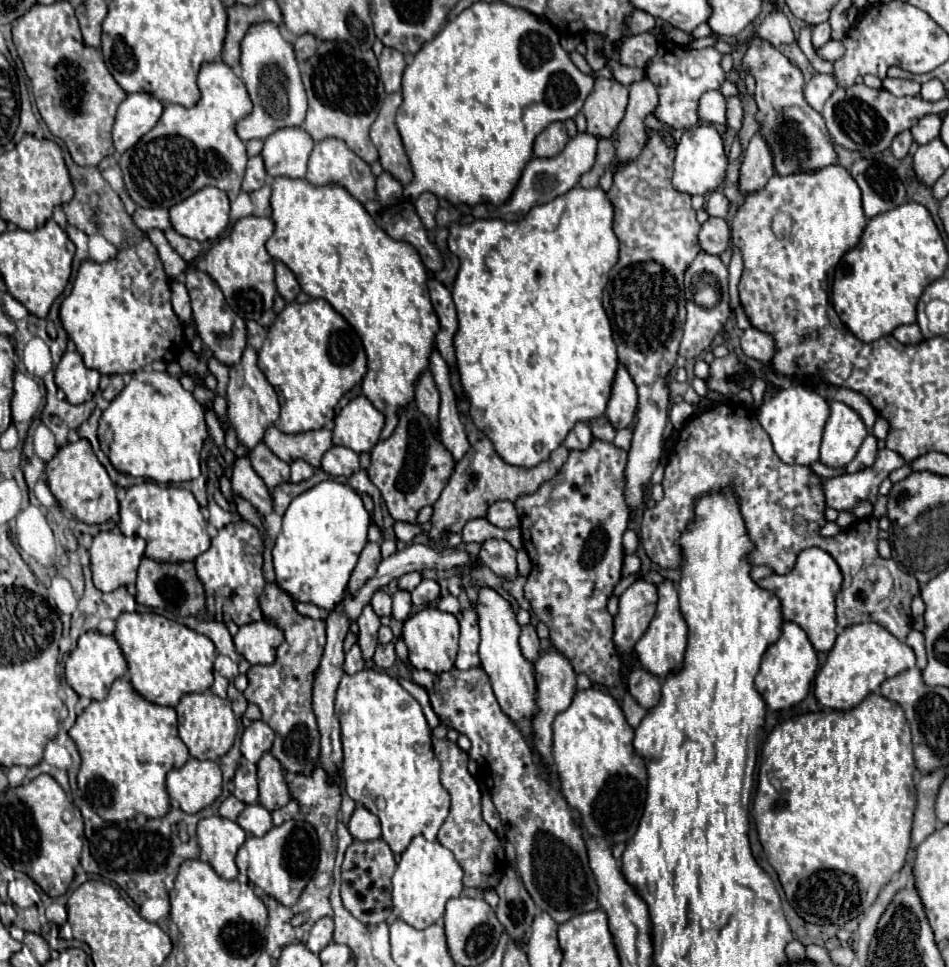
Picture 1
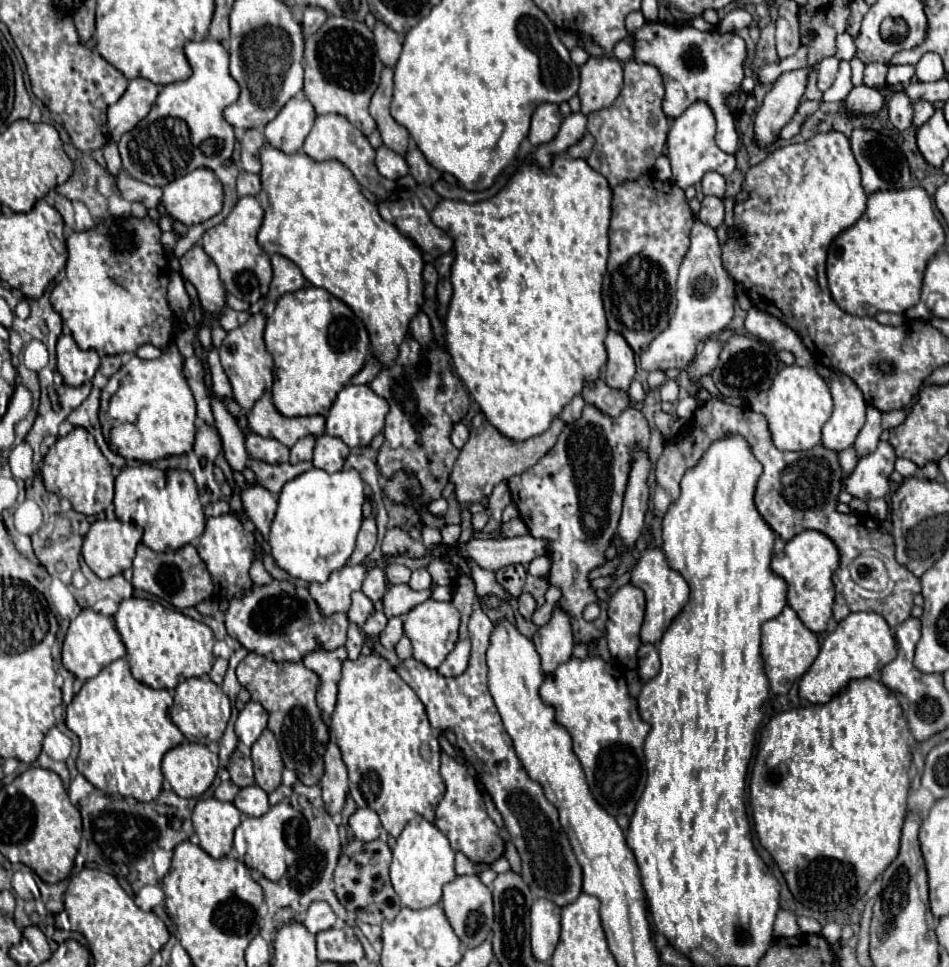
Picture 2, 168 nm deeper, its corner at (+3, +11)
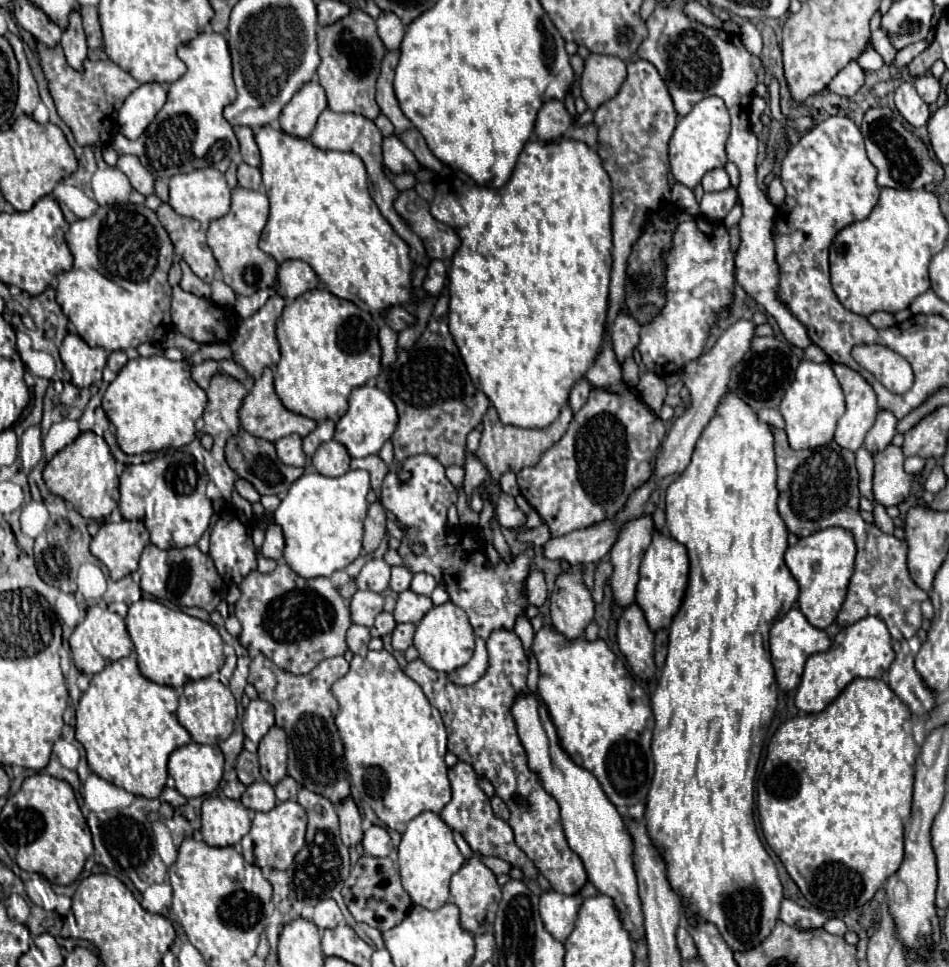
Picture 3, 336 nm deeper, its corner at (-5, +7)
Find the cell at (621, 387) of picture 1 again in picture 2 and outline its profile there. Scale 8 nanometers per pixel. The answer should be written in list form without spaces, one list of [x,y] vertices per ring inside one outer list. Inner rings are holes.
[[[609,331],[605,339],[607,349],[607,365],[605,365],[605,379],[611,387],[629,389],[629,383],[635,375],[635,353],[625,341],[625,337],[617,331]]]

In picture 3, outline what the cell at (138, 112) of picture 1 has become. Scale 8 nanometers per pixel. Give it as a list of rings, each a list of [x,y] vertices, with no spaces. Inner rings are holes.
[[[145,83],[133,91],[119,109],[119,129],[127,139],[137,139],[165,105],[165,89],[159,83]]]

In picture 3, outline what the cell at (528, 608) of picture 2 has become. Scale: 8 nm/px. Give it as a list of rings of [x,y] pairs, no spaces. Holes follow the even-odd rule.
[[[531,571],[527,577],[527,601],[529,605],[541,607],[547,599],[547,587],[541,571]]]

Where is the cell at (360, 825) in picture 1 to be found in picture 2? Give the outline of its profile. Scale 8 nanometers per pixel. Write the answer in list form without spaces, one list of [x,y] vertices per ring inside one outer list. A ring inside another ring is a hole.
[[[357,809],[349,819],[349,829],[359,841],[375,841],[381,835],[381,821],[371,809]]]

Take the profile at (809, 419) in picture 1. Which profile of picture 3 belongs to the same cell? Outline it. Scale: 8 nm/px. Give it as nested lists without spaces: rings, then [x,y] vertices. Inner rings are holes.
[[[801,361],[793,385],[781,399],[779,411],[785,419],[785,431],[793,449],[815,449],[829,443],[833,439],[837,421],[845,411],[843,391],[833,373],[833,367],[829,363]]]

